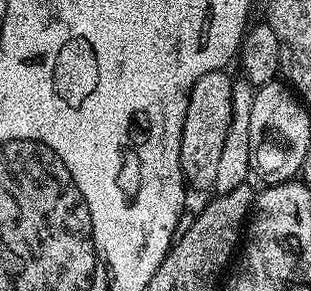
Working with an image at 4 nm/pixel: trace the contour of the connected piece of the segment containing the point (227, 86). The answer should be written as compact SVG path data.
M227 70L215 71L214 73L206 73L206 77L198 77L198 85L194 85L194 89L190 93L190 101L186 105L186 121L182 125L182 153L180 154L180 160L182 161L182 173L184 174L185 184L189 188L192 187L196 191L212 191L216 186L214 176L218 173L218 160L222 153L222 145L226 145L226 133L230 129L230 121L232 120L232 84L234 82L233 76L228 76Z

